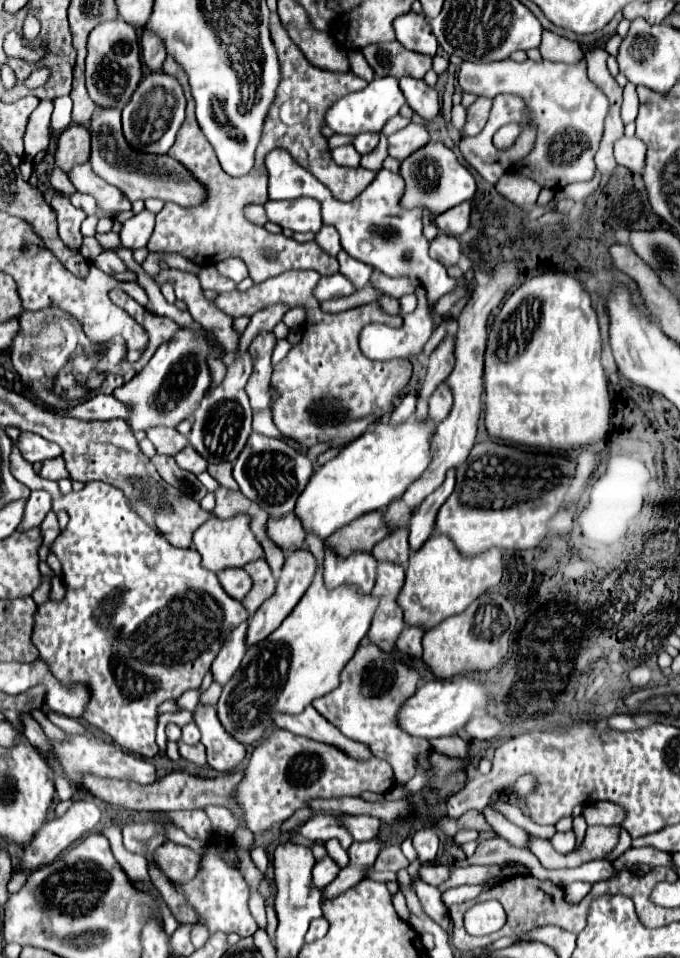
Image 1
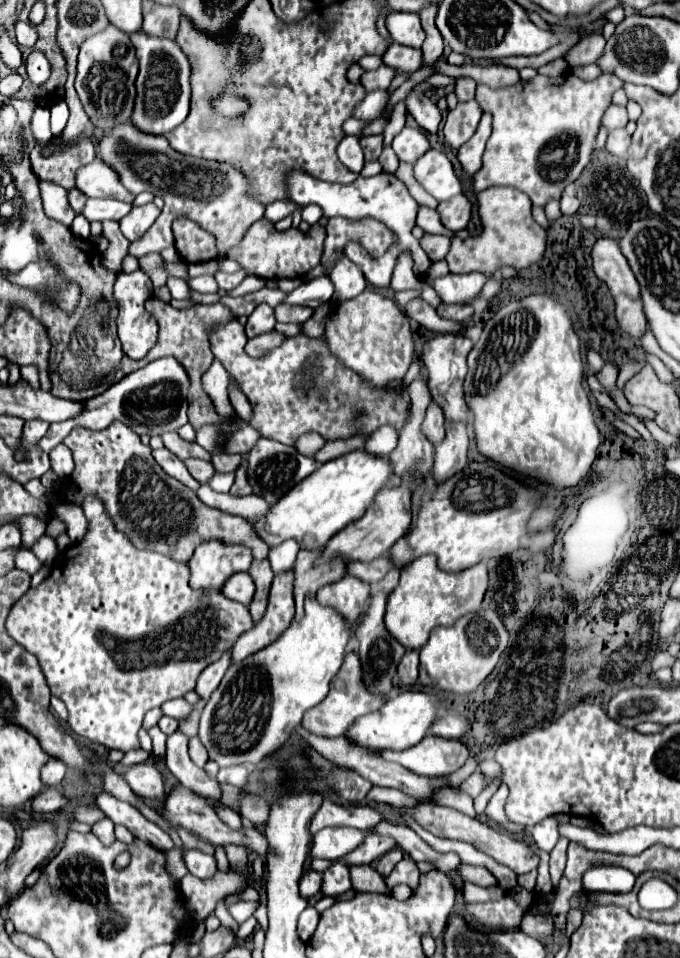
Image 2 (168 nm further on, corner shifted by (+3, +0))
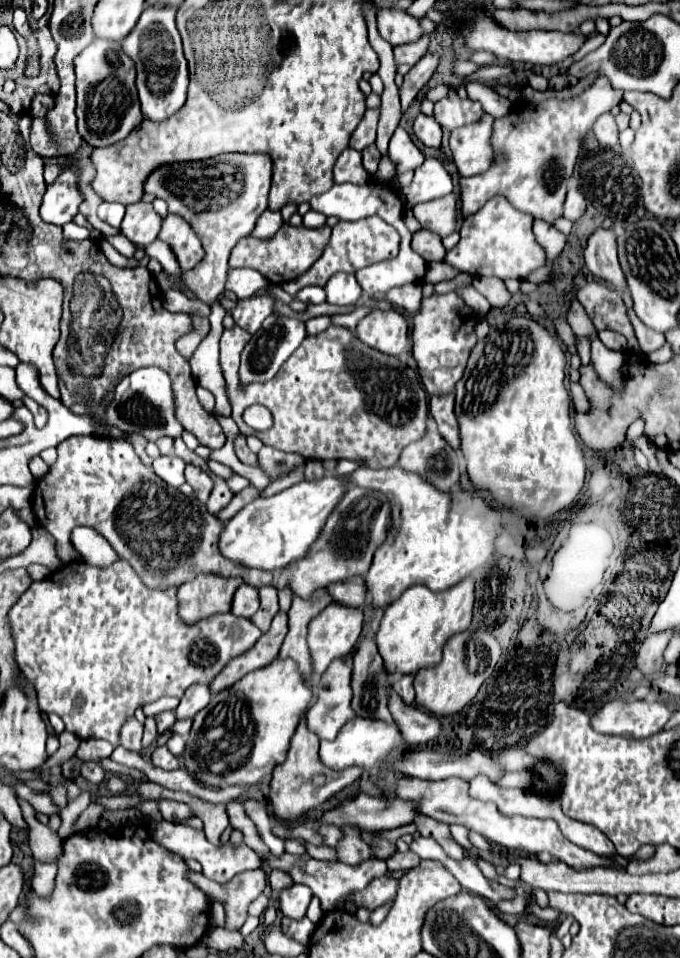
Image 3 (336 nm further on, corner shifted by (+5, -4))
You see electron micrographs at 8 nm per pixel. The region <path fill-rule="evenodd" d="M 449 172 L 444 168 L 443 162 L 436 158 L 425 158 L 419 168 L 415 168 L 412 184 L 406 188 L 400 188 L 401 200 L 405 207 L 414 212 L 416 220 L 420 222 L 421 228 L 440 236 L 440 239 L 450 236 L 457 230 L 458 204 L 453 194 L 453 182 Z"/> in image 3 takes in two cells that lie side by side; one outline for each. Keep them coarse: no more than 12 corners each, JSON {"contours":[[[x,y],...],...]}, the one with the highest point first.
{"contours":[[[425,158],[400,188],[408,209],[453,193],[443,162]],[[455,194],[411,208],[421,228],[440,236],[457,230]]]}

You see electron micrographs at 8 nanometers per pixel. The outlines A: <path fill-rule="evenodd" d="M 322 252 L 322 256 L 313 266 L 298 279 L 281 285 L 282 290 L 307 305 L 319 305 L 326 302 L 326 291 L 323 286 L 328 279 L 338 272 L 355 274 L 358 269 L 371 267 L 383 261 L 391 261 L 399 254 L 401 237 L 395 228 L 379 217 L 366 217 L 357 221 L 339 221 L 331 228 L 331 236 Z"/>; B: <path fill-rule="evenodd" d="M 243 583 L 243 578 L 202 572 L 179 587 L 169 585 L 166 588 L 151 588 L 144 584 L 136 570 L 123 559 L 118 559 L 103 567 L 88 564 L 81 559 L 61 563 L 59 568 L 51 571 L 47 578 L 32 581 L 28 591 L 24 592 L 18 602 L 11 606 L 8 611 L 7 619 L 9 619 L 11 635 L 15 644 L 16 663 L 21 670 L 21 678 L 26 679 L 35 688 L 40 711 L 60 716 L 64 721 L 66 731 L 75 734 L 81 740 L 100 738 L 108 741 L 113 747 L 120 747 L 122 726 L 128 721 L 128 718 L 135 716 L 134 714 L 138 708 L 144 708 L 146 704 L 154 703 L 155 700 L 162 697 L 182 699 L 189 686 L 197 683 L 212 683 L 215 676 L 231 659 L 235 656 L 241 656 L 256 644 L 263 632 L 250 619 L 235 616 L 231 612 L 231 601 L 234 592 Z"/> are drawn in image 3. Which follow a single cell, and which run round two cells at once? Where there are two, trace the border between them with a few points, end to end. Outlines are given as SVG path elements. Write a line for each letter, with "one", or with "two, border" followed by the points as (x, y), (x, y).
A: two, border (322, 287), (313, 284), (306, 285), (295, 296)
B: two, border (178, 587), (176, 593), (178, 612), (187, 622), (212, 615), (215, 612), (230, 611)

